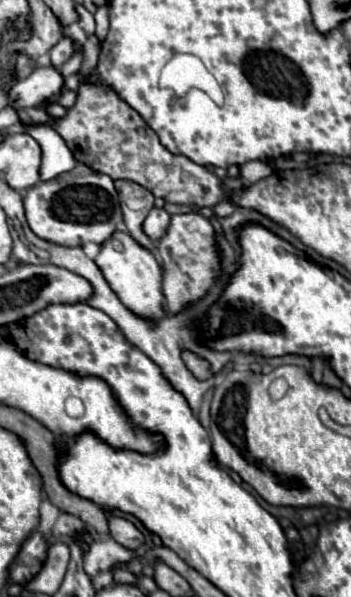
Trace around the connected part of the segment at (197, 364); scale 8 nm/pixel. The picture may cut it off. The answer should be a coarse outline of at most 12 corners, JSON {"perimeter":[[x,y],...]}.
{"perimeter":[[184,352],[186,366],[198,380],[210,376],[208,362]]}

